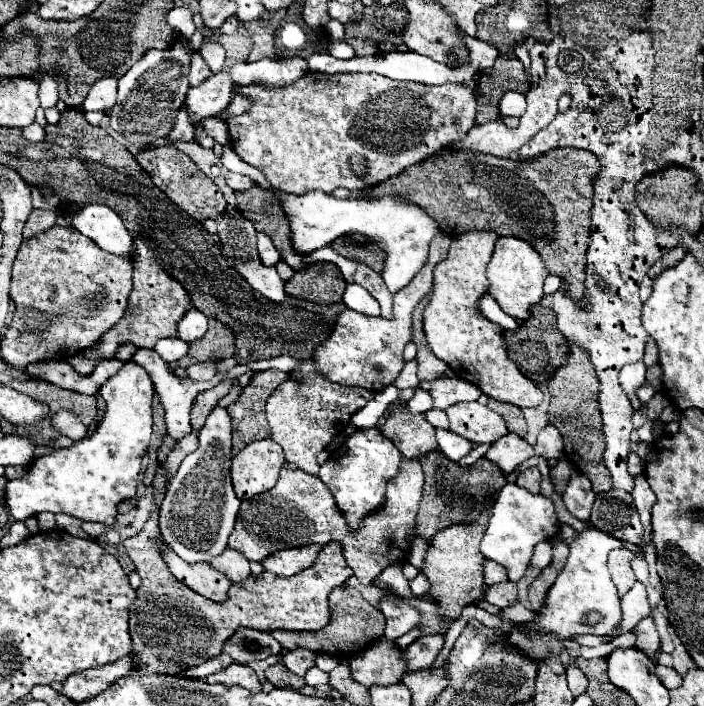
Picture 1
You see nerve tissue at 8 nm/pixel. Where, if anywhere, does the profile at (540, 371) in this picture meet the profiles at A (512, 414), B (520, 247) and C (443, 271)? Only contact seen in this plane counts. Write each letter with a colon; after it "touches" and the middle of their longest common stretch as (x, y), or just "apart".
A: apart
B: touches (529, 312)
C: touches (514, 362)

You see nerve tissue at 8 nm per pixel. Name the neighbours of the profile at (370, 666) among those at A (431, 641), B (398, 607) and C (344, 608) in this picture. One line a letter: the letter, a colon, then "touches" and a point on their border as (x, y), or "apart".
A: touches (405, 659)
B: touches (387, 640)
C: touches (364, 648)

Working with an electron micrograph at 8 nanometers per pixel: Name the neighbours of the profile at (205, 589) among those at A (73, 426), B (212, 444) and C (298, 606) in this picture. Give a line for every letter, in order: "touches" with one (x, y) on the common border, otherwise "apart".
A: apart
B: touches (181, 556)
C: touches (188, 586)

